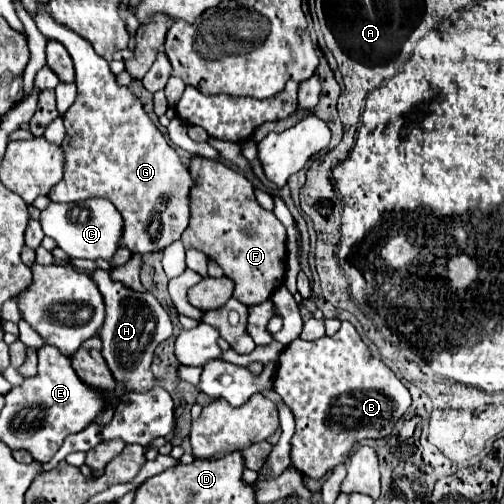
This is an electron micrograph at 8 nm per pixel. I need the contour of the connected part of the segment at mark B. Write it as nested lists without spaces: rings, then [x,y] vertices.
[[[343,321],[341,329],[333,337],[325,335],[317,341],[295,339],[287,345],[277,363],[275,391],[283,397],[285,405],[289,405],[297,421],[297,429],[291,439],[291,465],[295,465],[303,475],[315,479],[345,463],[357,441],[387,437],[411,407],[409,389],[379,357],[371,355],[367,343],[363,343],[357,329],[349,321]]]

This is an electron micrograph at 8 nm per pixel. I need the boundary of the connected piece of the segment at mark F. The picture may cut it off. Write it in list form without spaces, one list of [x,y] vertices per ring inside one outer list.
[[[189,155],[187,167],[193,177],[193,189],[189,191],[189,227],[181,235],[185,249],[199,249],[213,257],[225,275],[237,283],[233,297],[243,305],[267,301],[285,281],[287,231],[283,223],[273,211],[257,203],[253,185],[245,175],[201,155]]]

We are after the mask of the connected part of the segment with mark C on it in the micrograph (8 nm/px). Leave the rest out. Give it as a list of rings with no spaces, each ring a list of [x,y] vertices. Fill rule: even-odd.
[[[91,197],[79,203],[51,203],[45,211],[41,211],[41,227],[47,237],[55,239],[55,243],[69,255],[77,259],[105,259],[111,261],[115,251],[119,249],[119,241],[123,237],[123,217],[117,207],[103,199]]]

